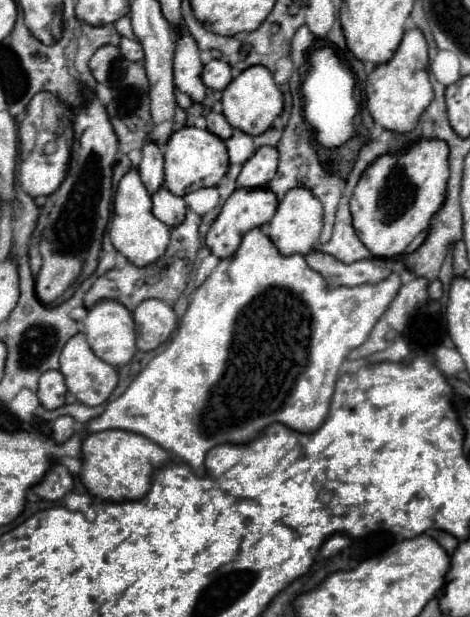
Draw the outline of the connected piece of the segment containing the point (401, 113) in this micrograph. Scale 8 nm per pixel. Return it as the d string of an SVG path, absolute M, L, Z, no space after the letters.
M421 29L405 31L399 49L393 59L377 65L367 77L367 109L373 115L373 121L385 129L407 133L417 125L419 115L433 101L433 89L429 83L429 55L427 41Z

